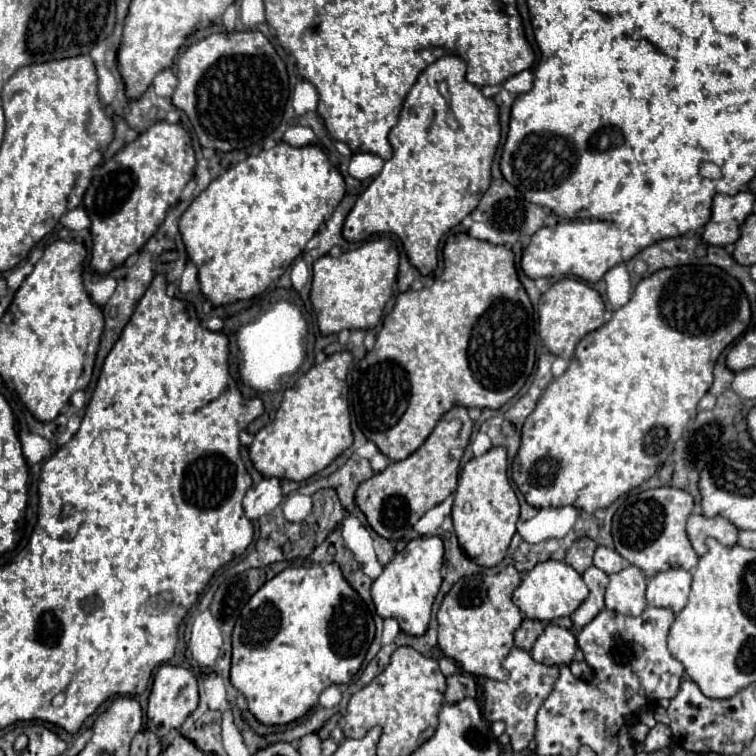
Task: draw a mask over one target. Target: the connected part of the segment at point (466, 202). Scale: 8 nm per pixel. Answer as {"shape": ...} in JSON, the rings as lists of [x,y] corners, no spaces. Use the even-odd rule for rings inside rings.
{"shape":[[[454,55],[437,59],[421,71],[407,93],[399,121],[389,133],[393,157],[385,161],[383,171],[349,211],[343,239],[365,241],[367,235],[395,233],[405,247],[409,263],[421,275],[433,273],[437,269],[437,245],[441,237],[459,225],[489,189],[491,163],[499,139],[497,105],[465,79],[465,61]],[[441,81],[449,85],[450,105],[449,98],[447,105],[437,91]]]}

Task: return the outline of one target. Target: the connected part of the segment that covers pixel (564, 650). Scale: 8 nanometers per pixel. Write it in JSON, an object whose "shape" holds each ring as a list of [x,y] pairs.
{"shape":[[[547,625],[547,629],[537,639],[531,655],[543,665],[569,665],[577,649],[577,639],[569,629]]]}

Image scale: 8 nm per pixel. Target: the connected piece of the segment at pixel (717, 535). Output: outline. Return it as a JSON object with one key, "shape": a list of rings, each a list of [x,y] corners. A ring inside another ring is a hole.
{"shape":[[[691,515],[687,521],[687,535],[697,555],[705,555],[705,539],[713,537],[725,547],[737,545],[737,533],[739,529],[725,517],[703,517],[703,515]]]}

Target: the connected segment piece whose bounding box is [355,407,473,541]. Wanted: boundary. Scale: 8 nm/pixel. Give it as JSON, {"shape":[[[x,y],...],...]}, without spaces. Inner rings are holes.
{"shape":[[[453,407],[441,417],[433,433],[415,453],[411,453],[403,461],[389,463],[385,471],[375,473],[371,479],[359,485],[359,489],[355,491],[355,503],[365,513],[367,523],[377,535],[389,541],[401,539],[407,527],[413,527],[425,515],[425,511],[439,505],[455,491],[459,461],[469,443],[471,431],[473,421],[469,419],[467,409]]]}

